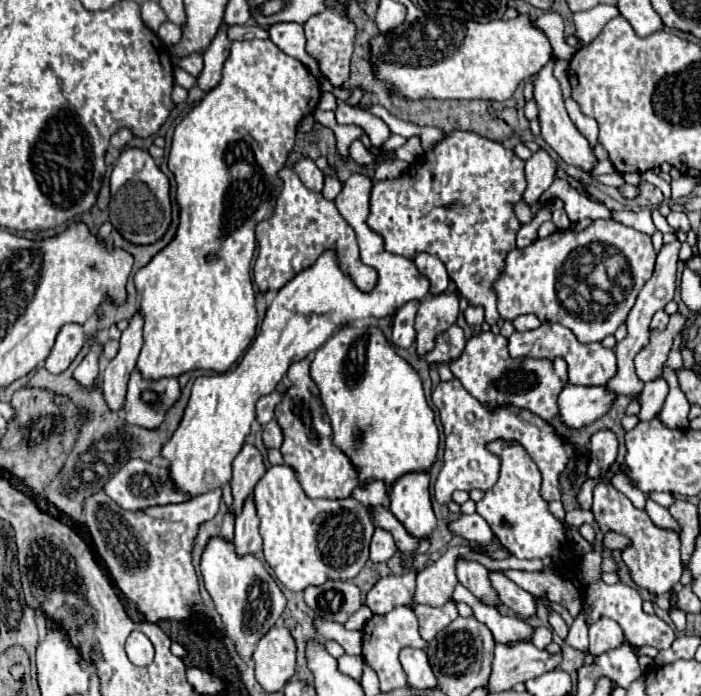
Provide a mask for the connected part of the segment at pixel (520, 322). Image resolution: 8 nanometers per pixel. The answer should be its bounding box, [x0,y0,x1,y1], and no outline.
[513,315,541,331]

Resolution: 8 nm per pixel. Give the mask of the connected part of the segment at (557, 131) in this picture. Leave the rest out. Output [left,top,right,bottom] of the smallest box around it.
[531,57,597,173]

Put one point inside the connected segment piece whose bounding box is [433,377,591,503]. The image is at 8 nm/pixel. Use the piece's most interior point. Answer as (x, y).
(469, 465)

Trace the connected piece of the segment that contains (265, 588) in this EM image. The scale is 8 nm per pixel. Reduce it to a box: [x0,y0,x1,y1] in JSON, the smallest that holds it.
[201,537,285,659]

